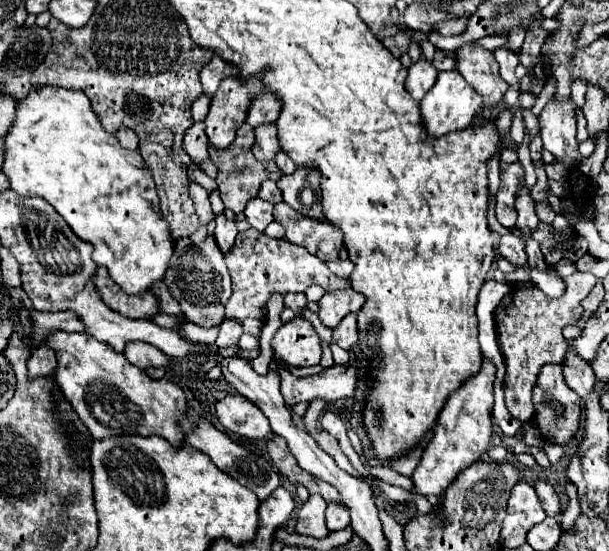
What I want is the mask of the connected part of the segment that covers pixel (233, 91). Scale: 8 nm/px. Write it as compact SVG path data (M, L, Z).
M252 75L252 79L242 85L232 85L232 77L220 83L204 121L212 147L224 149L232 143L236 129L246 121L248 103L252 103L252 99L262 93L264 85L260 83L260 75Z

